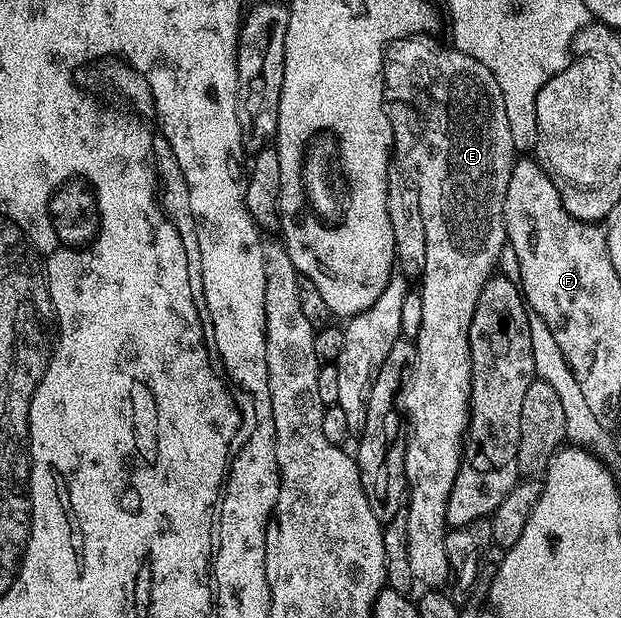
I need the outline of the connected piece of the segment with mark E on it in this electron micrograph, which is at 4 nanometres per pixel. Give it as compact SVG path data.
M415 34L412 38L402 38L392 42L387 48L383 67L383 101L387 107L387 115L395 133L394 153L403 163L412 182L415 183L421 204L421 220L425 220L425 272L421 279L421 328L413 339L417 348L415 370L407 379L401 391L401 410L405 415L405 476L407 477L407 496L405 499L405 517L407 520L407 539L409 540L409 572L416 583L423 588L443 588L451 578L449 560L445 556L445 536L448 532L447 505L449 492L453 488L453 480L457 476L459 458L463 454L463 439L467 436L467 424L471 413L471 353L469 352L469 324L473 320L473 312L477 308L477 300L481 296L481 288L496 273L499 257L504 246L508 245L507 230L503 226L503 201L509 188L509 176L517 161L517 151L513 144L513 135L509 133L509 116L505 116L505 100L501 96L501 84L493 80L493 72L485 68L485 64L477 64L473 56L465 56L460 50L448 48L446 45L435 46L431 36Z

